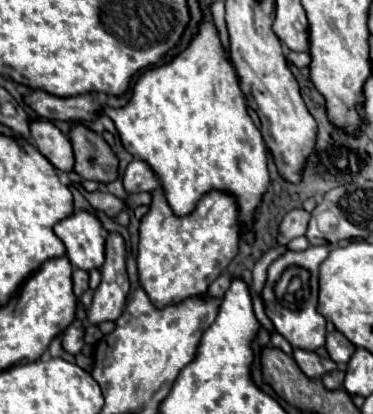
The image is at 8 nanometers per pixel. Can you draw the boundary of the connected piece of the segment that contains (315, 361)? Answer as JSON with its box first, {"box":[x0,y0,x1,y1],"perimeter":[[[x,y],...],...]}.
{"box":[293,348,337,378],"perimeter":[[[301,348],[293,350],[293,358],[299,364],[299,368],[311,378],[321,378],[325,372],[331,372],[337,368],[337,364],[331,362],[329,358],[321,358],[317,352],[301,350]]]}

